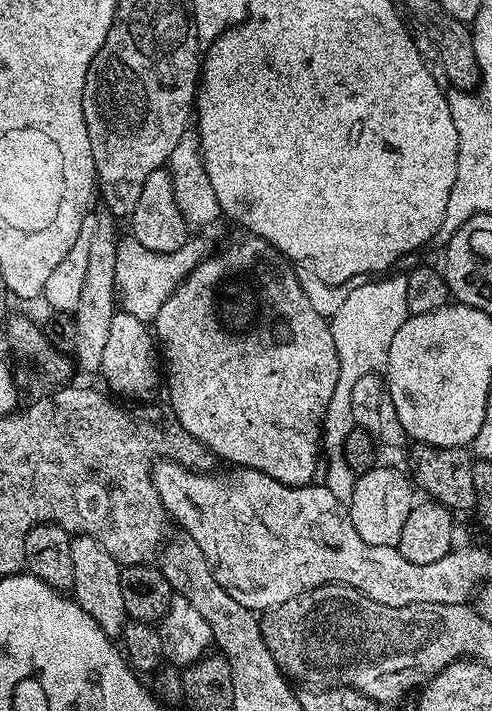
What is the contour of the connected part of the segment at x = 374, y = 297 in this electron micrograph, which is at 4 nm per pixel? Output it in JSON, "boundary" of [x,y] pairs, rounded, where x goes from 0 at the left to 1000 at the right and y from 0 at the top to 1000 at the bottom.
{"boundary":[[[780,385],[770,391],[750,391],[744,402],[728,402],[703,418],[703,425],[687,435],[687,442],[671,447],[679,492],[687,492],[687,543],[679,543],[679,560],[671,560],[671,571],[663,571],[659,599],[654,603],[654,641],[667,654],[657,654],[654,675],[693,706],[713,703],[720,695],[726,667],[705,654],[697,641],[697,629],[711,608],[726,602],[720,581],[711,572],[711,549],[720,549],[720,537],[754,523],[770,525],[789,511],[793,481],[801,481],[801,470],[809,470],[809,459],[829,449],[829,426],[825,425],[827,387],[797,388]]]}

